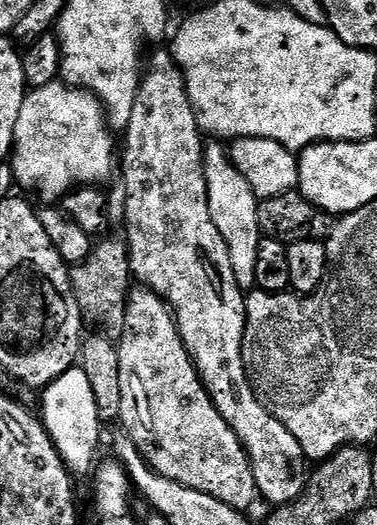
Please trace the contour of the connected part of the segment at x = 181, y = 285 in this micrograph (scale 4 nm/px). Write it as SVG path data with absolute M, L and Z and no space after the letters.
M164 50L164 52L156 52L149 60L147 57L146 67L143 69L138 92L134 98L134 110L130 113L130 122L128 123L126 131L123 133L122 139L124 139L125 196L123 197L123 204L125 206L125 222L123 227L126 231L128 230L128 233L126 233L126 239L128 241L128 265L132 268L132 276L134 277L135 283L147 288L148 291L155 294L155 296L161 297L164 303L171 309L176 320L176 329L180 332L180 338L192 359L192 365L195 366L196 373L200 375L200 381L204 383L204 389L208 391L208 397L210 397L218 410L218 414L228 423L230 430L232 430L238 438L238 442L244 447L244 453L248 455L248 461L250 462L252 473L254 474L257 493L259 493L263 499L265 496L270 502L269 505L272 506L293 504L293 502L304 493L304 487L308 485L310 464L305 457L302 446L298 446L298 438L294 438L294 434L290 434L290 430L286 430L286 426L282 426L282 422L278 422L278 418L271 416L271 414L260 405L256 397L256 389L253 388L252 381L244 369L244 363L242 362L242 338L244 337L244 323L246 322L246 314L244 313L246 296L234 278L234 266L230 266L230 254L228 253L226 242L222 242L222 234L218 234L218 226L214 226L214 218L210 218L208 183L204 177L204 149L206 147L206 140L196 121L192 103L190 102L188 91L184 85L184 76L180 72L180 67L177 66L176 60L172 57L171 51Z

